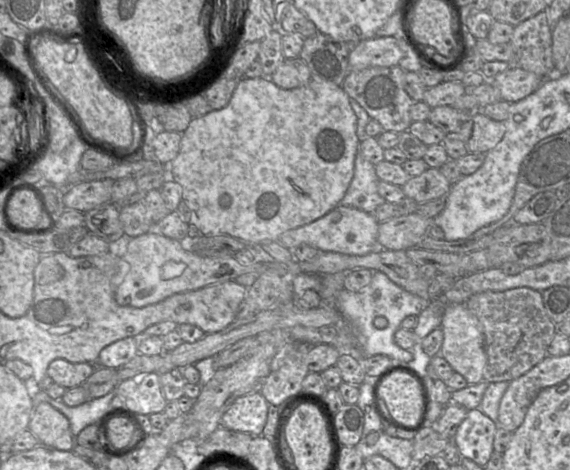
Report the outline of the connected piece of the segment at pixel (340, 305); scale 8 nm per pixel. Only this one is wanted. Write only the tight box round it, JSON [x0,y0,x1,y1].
[333,271,428,365]

